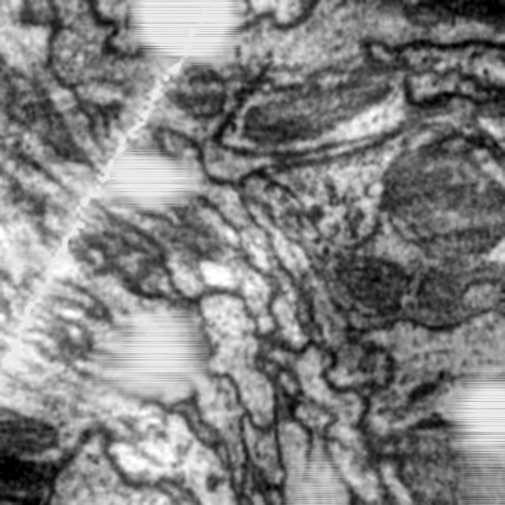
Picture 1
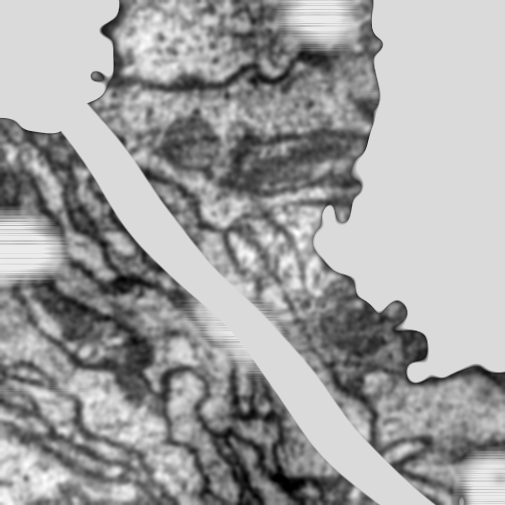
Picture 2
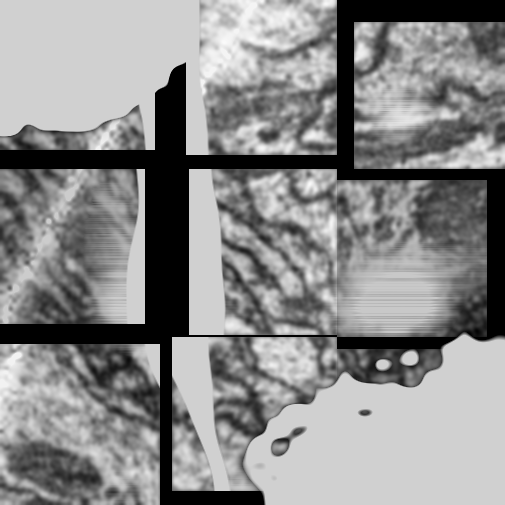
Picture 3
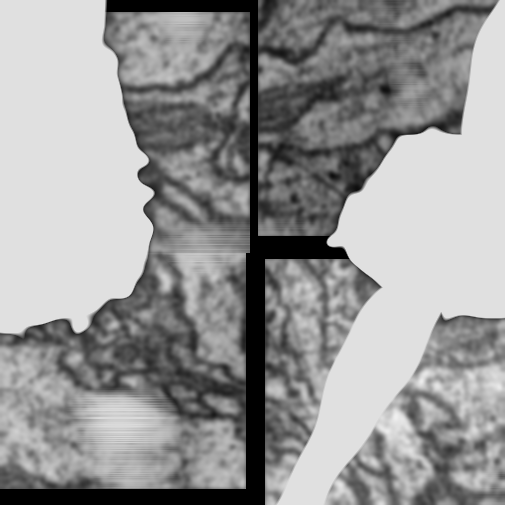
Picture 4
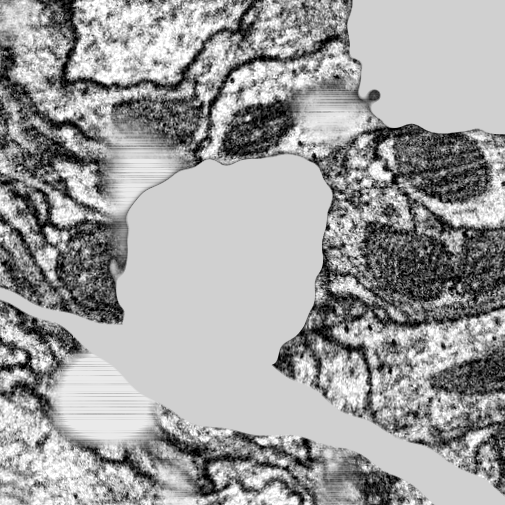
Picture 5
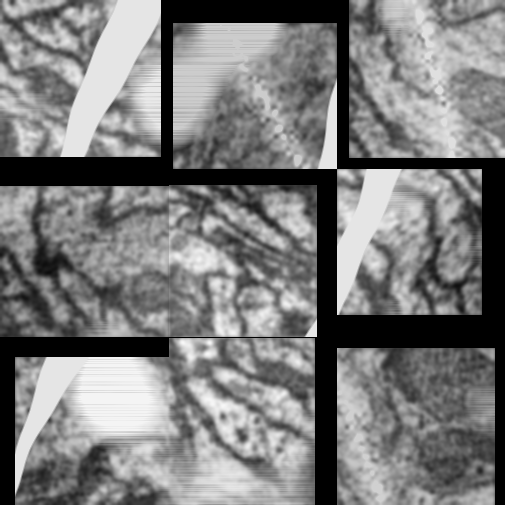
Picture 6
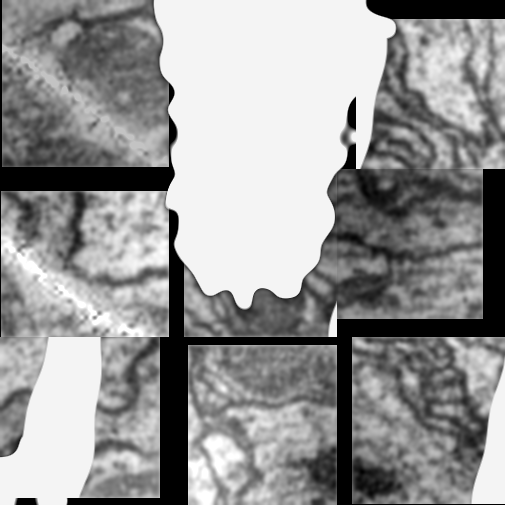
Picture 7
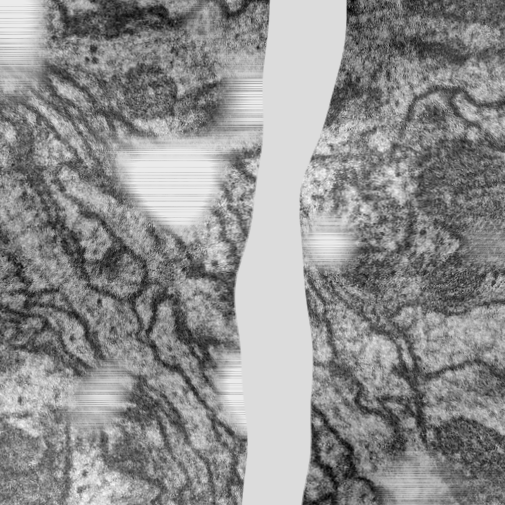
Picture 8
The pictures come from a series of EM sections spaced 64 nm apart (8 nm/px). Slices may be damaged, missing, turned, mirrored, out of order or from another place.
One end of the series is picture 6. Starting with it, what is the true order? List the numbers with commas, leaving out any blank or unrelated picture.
6, 8, 2, 1, 3, 7, 4, 5

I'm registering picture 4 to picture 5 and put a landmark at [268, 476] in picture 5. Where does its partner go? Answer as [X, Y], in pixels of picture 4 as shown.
[284, 438]

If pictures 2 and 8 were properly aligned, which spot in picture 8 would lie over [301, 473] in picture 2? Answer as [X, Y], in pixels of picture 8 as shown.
[368, 385]

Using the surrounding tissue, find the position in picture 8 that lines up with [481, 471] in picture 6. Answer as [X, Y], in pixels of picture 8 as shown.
[496, 295]

